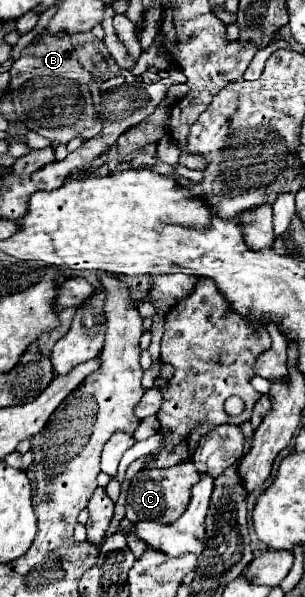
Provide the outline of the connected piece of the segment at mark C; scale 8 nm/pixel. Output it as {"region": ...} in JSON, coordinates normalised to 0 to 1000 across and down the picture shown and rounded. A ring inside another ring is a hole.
{"region":[[[630,772],[590,776],[557,786],[466,786],[446,792],[433,816],[420,822],[413,866],[426,873],[511,873],[511,876],[570,876],[610,856],[623,839],[623,819],[656,806],[656,792],[643,789]]]}

